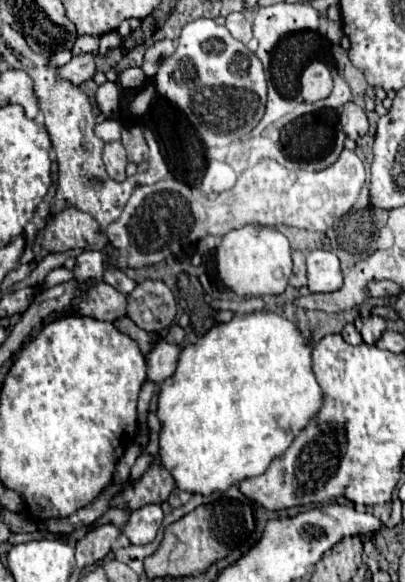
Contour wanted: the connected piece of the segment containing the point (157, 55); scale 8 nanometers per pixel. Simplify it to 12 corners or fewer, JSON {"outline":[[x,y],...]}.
{"outline":[[170,39],[154,43],[146,55],[142,71],[154,77],[158,65],[174,53]]}

